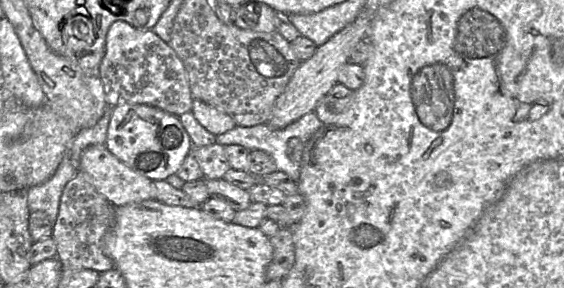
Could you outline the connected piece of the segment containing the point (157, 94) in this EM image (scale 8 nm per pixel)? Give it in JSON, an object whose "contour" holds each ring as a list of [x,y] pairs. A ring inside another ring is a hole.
{"contour":[[[114,22],[106,36],[106,52],[99,66],[108,107],[128,104],[142,104],[162,109],[180,116],[192,109],[193,97],[190,91],[186,69],[176,52],[153,31],[140,31],[126,22]]]}

